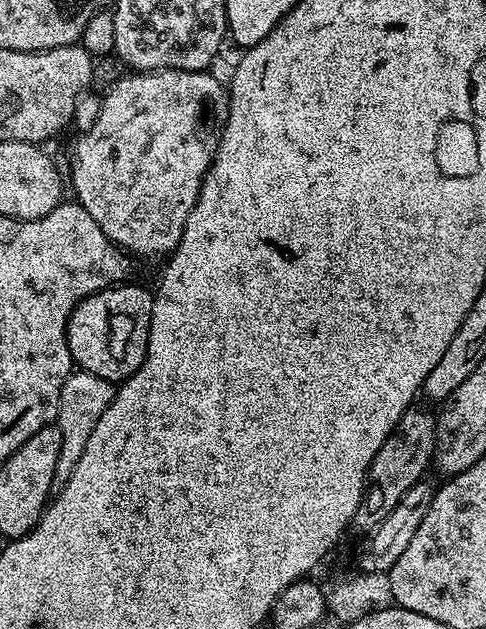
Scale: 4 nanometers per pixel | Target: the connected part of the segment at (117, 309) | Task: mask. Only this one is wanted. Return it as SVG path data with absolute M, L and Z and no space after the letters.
M131 283L102 288L72 310L67 319L67 345L76 369L97 374L97 378L122 382L141 366L147 356L153 296L141 285Z

